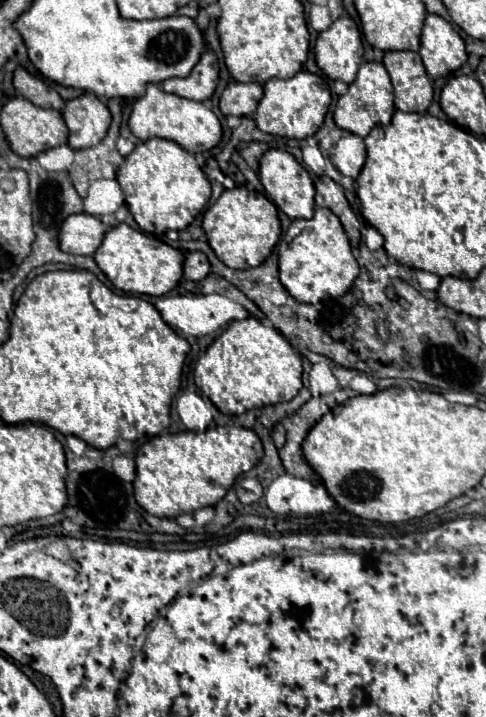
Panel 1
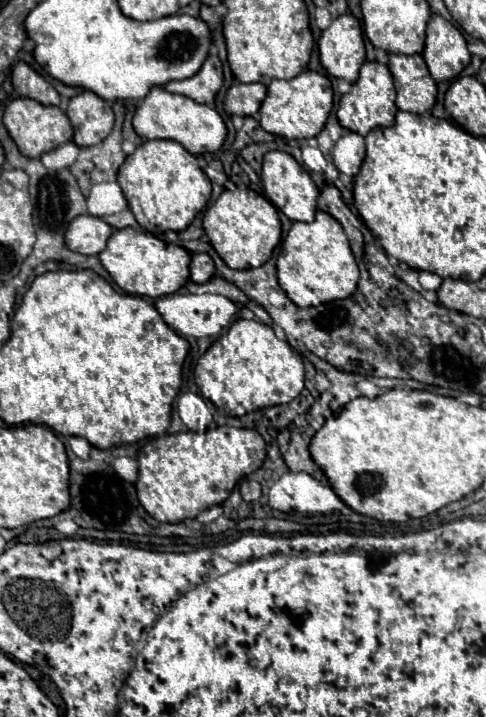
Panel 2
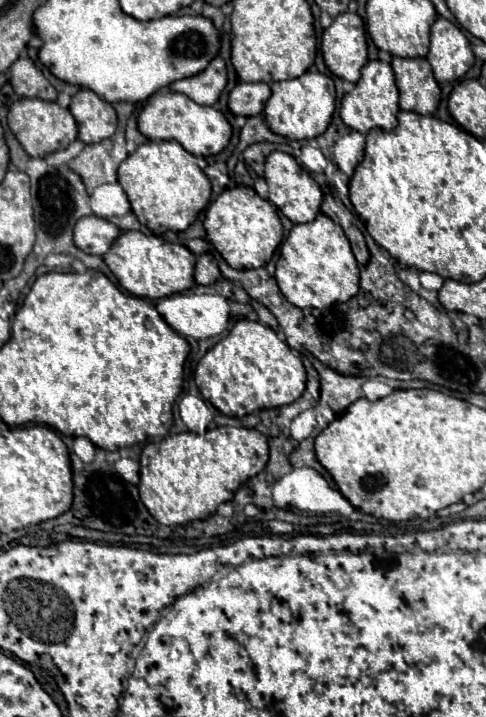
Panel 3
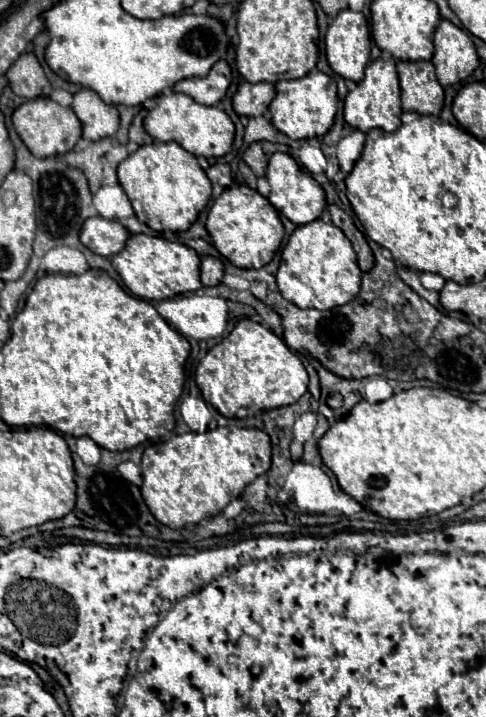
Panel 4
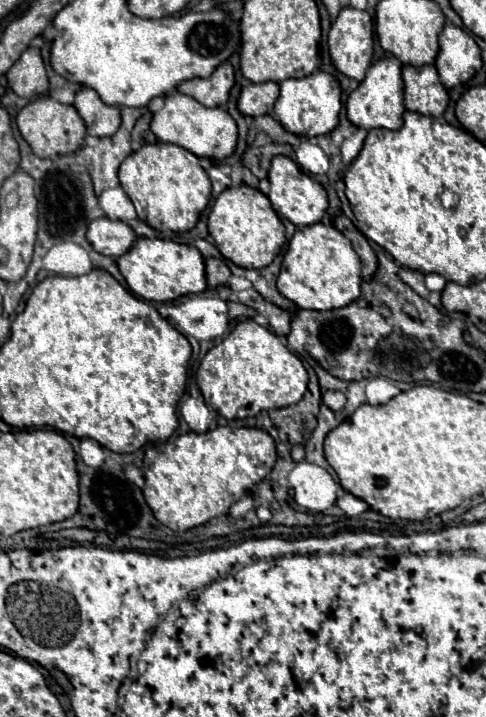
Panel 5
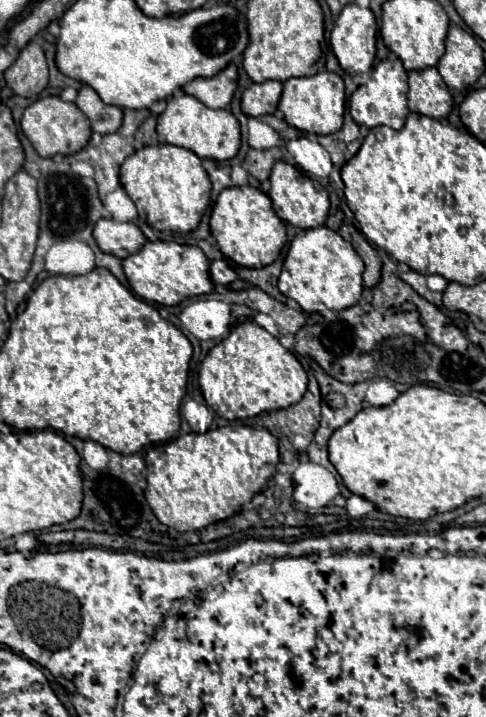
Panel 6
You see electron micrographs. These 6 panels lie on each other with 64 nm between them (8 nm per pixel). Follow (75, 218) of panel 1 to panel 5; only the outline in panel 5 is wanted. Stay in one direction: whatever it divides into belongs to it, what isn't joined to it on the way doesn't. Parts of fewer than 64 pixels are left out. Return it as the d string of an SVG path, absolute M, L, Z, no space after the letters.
M96 218L90 222L86 238L96 252L118 258L132 246L132 242L138 236L134 234L134 230L128 224L124 224L120 220Z

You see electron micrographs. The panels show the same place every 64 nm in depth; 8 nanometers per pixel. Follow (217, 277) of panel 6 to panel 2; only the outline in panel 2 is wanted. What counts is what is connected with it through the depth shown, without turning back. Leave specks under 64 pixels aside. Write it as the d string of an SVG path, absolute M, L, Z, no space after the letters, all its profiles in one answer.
M192 254L192 260L190 260L190 280L192 282L208 282L210 276L214 274L214 262L208 254Z

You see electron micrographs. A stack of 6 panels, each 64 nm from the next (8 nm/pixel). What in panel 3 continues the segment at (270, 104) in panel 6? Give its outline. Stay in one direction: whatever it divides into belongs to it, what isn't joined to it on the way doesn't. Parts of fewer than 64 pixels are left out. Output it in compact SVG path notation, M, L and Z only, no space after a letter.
M264 82L236 84L228 96L228 108L236 116L260 116L270 96L270 86Z

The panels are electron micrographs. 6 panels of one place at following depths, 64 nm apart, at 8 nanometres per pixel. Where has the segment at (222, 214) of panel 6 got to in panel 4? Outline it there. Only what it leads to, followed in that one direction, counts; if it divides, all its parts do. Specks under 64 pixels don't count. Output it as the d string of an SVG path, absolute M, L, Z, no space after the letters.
M248 186L226 188L208 210L206 230L214 240L216 250L238 268L262 268L274 258L284 238L284 226L280 222L278 210L256 190Z

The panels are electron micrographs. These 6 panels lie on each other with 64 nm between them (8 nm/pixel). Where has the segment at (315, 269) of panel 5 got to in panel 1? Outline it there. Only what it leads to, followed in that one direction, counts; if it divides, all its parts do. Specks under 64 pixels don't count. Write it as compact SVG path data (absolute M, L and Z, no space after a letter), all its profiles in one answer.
M316 208L310 220L292 220L284 238L278 244L278 266L280 266L280 282L298 302L320 302L322 298L328 296L342 296L350 290L354 278L360 272L358 262L352 256L352 248L344 234L344 228L330 208Z

